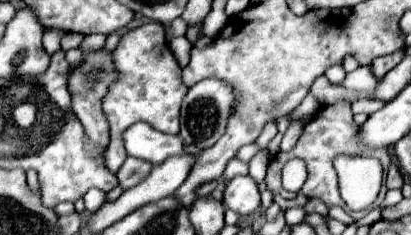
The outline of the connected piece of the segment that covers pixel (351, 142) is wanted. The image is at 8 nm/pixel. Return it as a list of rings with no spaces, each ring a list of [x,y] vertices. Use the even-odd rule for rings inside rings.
[[[336,102],[336,104],[332,104],[332,106],[324,106],[324,108],[320,110],[320,114],[318,114],[312,122],[306,124],[306,128],[304,128],[304,132],[302,132],[298,144],[296,144],[290,152],[278,152],[278,154],[274,156],[274,160],[272,160],[270,166],[268,166],[266,186],[268,186],[272,192],[278,192],[282,198],[294,198],[296,194],[284,190],[284,186],[282,186],[282,168],[284,168],[284,164],[286,164],[288,160],[300,158],[300,160],[306,162],[306,170],[308,170],[308,178],[306,178],[306,182],[304,182],[304,186],[302,186],[300,192],[302,192],[306,198],[318,198],[318,200],[322,200],[328,208],[330,208],[330,206],[340,206],[342,210],[346,210],[346,212],[350,214],[348,206],[344,204],[344,200],[340,198],[340,192],[338,192],[338,178],[336,178],[336,170],[334,170],[334,158],[336,158],[336,156],[342,156],[342,154],[346,154],[346,156],[372,156],[372,158],[378,158],[378,160],[380,160],[384,170],[383,183],[378,198],[376,198],[376,202],[370,206],[370,208],[376,208],[376,206],[384,200],[386,195],[385,184],[390,166],[390,154],[388,154],[388,150],[364,150],[364,148],[356,142],[356,128],[358,128],[358,124],[352,120],[352,110],[350,110],[350,104],[348,104],[348,102]]]

